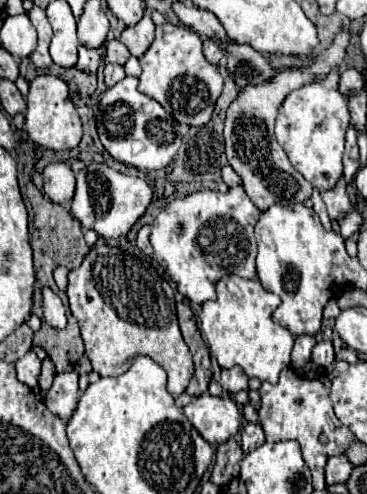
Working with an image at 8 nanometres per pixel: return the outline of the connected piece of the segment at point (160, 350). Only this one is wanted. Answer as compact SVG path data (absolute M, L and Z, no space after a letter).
M96 243L82 265L70 271L66 293L80 325L86 357L100 377L122 375L136 357L148 355L168 373L170 395L184 393L194 375L192 355L178 329L174 289L150 259Z

